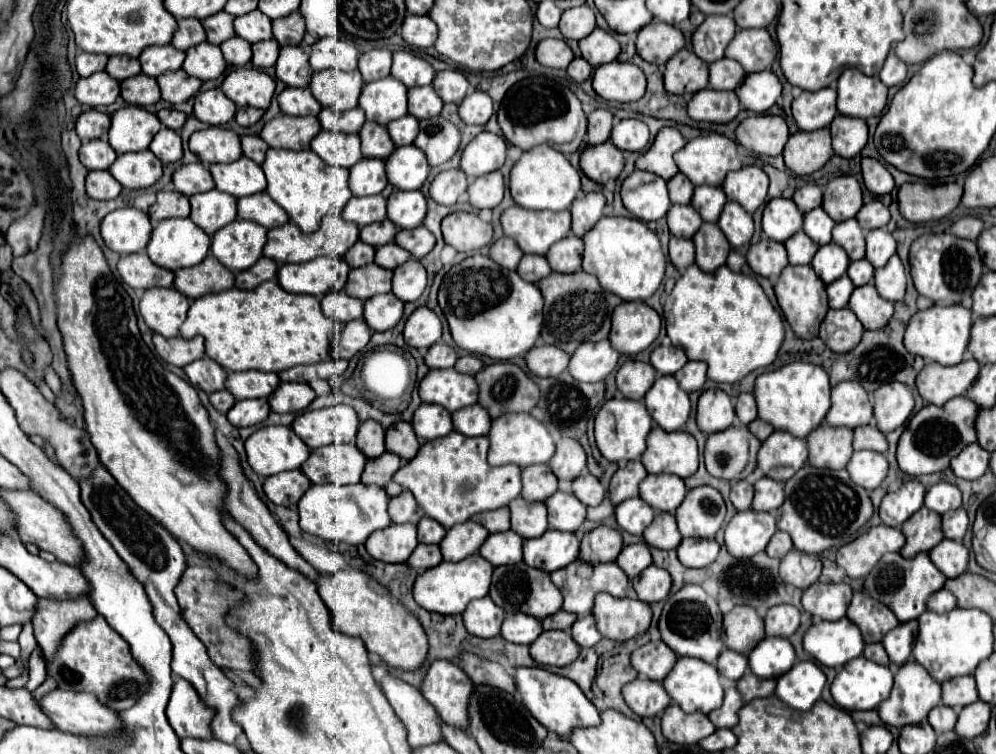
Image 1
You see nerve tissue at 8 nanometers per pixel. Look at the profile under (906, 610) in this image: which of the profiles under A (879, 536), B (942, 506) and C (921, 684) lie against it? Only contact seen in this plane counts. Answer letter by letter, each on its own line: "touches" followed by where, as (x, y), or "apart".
A: touches (878, 561)
B: apart
C: apart

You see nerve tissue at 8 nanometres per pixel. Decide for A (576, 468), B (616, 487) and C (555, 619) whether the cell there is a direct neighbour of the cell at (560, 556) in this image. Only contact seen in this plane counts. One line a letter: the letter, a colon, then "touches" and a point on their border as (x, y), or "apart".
A: apart
B: apart
C: apart

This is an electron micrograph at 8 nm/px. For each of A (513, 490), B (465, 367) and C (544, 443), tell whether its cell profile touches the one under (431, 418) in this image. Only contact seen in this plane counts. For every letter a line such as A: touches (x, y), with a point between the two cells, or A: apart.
A: touches (439, 437)
B: apart
C: apart

